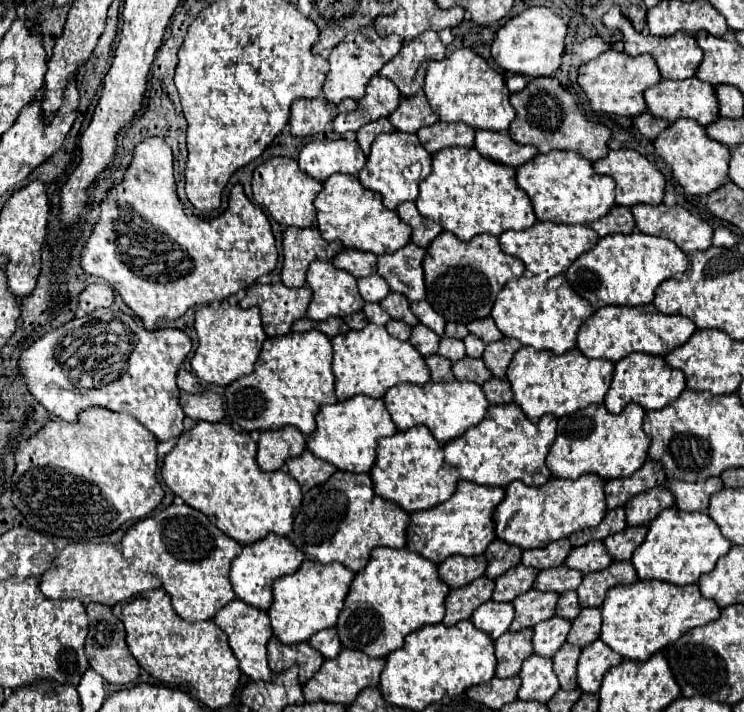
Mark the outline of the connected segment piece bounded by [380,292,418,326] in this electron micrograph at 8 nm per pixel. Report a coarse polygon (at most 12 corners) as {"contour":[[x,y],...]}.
{"contour":[[398,292],[390,294],[380,306],[394,320],[410,326],[418,324],[410,312],[410,302]]}

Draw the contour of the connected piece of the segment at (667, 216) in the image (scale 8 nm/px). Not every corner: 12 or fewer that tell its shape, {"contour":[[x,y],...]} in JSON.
{"contour":[[636,204],[640,232],[682,252],[712,244],[710,224],[682,206]]}

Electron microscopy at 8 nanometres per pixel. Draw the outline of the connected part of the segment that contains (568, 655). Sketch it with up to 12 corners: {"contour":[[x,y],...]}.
{"contour":[[566,642],[552,658],[564,690],[576,690],[580,648]]}

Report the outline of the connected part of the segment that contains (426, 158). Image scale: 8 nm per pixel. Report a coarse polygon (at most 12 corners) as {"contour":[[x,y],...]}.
{"contour":[[380,134],[358,174],[388,210],[418,198],[402,174],[430,162],[416,134]]}

